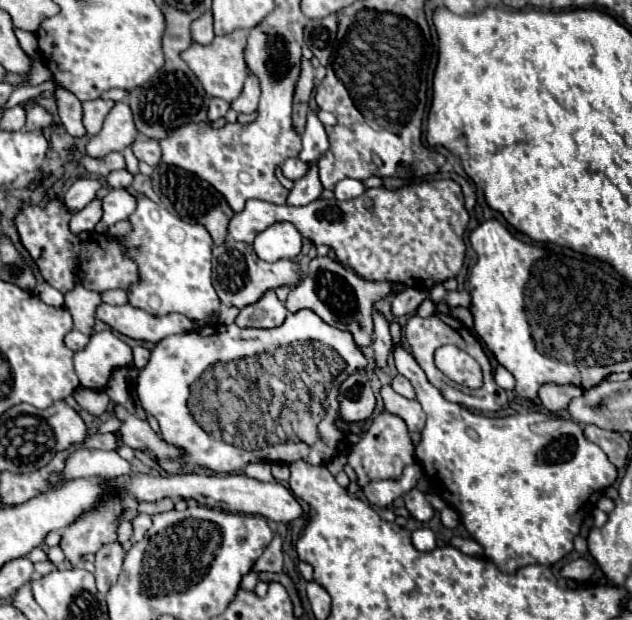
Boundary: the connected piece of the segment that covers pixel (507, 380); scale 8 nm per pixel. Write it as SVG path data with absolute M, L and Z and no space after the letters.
M497 367L495 369L495 383L501 387L501 389L513 389L515 387L515 379L509 371L505 371L503 367Z

